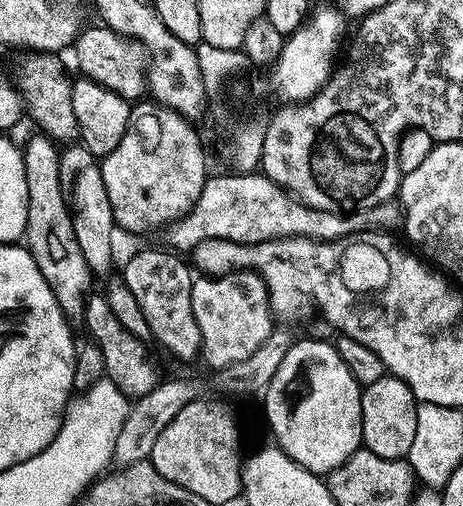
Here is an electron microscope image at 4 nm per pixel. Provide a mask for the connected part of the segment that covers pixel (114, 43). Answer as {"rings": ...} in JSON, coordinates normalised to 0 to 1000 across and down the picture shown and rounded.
{"rings":[[[222,49],[190,51],[164,73],[160,103],[171,146],[199,156],[212,168],[255,184],[279,200],[302,200],[320,180],[320,144],[324,111],[317,95],[276,69],[257,69],[246,57]]]}

